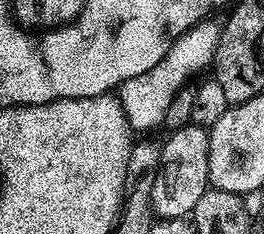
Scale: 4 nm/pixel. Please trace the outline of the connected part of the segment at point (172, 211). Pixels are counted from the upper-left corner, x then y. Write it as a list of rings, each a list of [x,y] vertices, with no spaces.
[[[186,125],[183,129],[174,130],[167,142],[162,142],[159,154],[159,170],[153,179],[153,191],[151,192],[151,212],[156,218],[168,217],[186,218],[194,214],[197,207],[197,199],[205,195],[209,188],[209,133],[204,126]]]

